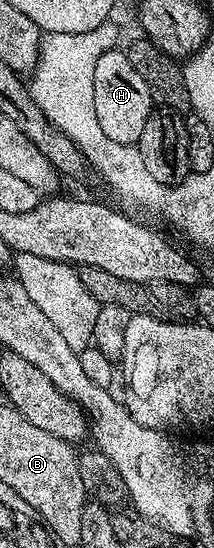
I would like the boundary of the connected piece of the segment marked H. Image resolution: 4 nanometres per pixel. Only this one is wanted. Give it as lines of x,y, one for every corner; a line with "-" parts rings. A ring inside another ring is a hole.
119,47
110,49
102,58
98,58
98,67
94,70
94,110
98,114
106,138
119,144
139,145
146,118
154,111
150,90
146,90
146,81
134,70
127,51

